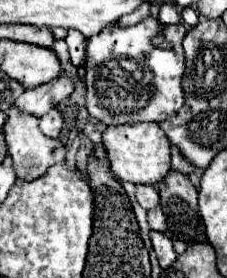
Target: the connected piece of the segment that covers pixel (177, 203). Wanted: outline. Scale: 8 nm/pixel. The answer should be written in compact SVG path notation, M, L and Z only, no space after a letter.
M169 171L169 175L159 183L159 195L163 213L167 215L167 235L183 241L187 247L207 243L203 221L197 209L195 185L183 173Z

